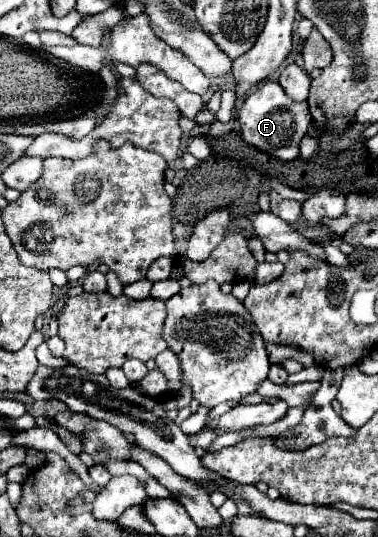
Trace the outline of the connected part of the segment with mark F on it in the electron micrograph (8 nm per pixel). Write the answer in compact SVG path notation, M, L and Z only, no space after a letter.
M265 82L247 96L237 120L241 124L241 136L247 144L279 160L295 160L299 156L299 142L307 134L311 112L307 102L293 102L291 98L287 98L277 82Z

